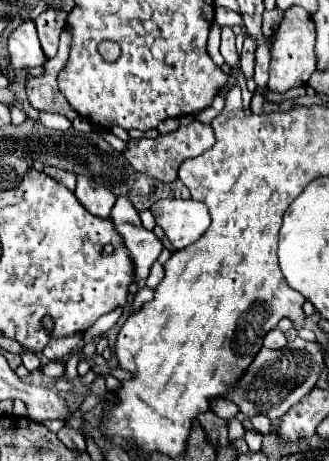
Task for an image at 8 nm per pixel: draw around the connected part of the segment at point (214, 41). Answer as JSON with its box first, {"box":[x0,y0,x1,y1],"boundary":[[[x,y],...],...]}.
{"box":[208,23,224,67],"boundary":[[[214,23],[210,29],[210,37],[208,37],[208,53],[210,53],[212,61],[220,67],[220,65],[224,65],[224,57],[220,55],[218,47],[220,47],[220,25]]]}

